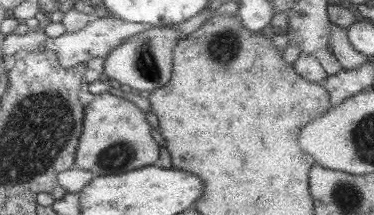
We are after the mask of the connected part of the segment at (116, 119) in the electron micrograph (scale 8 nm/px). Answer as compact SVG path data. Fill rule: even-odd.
M112 93L96 95L86 107L84 137L78 151L76 167L93 171L97 176L123 175L155 165L163 155L163 147L153 137L153 125L147 113L135 102Z

